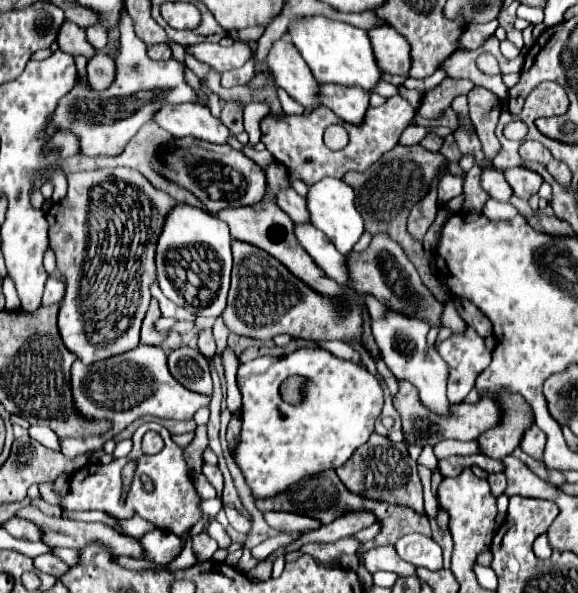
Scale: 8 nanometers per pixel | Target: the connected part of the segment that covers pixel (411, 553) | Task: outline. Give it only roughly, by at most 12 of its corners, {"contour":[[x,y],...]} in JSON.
{"contour":[[423,534],[399,538],[399,558],[417,568],[443,566],[439,544]]}

